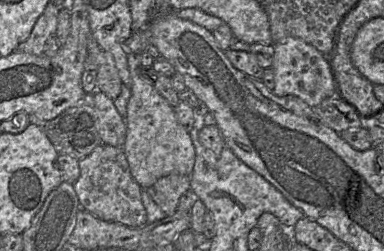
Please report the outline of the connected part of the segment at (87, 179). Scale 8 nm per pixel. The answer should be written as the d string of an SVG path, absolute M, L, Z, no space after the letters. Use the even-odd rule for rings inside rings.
M104 143L87 157L79 160L80 175L73 184L81 209L97 218L131 228L147 224L145 207L141 200L142 188L131 175L129 163L121 147Z

